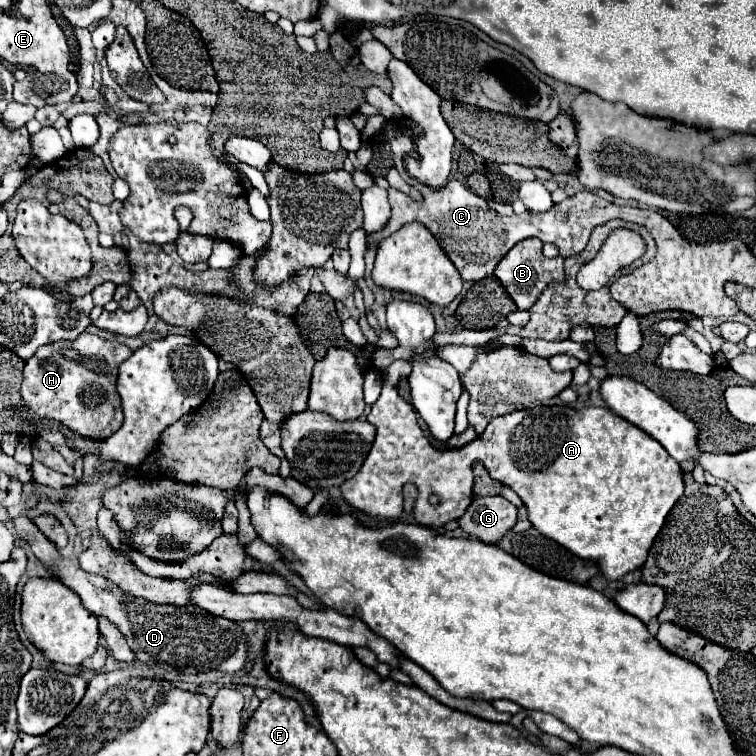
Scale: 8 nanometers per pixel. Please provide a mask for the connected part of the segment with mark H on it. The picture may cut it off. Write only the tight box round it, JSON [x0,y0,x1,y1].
[21,332,131,440]

